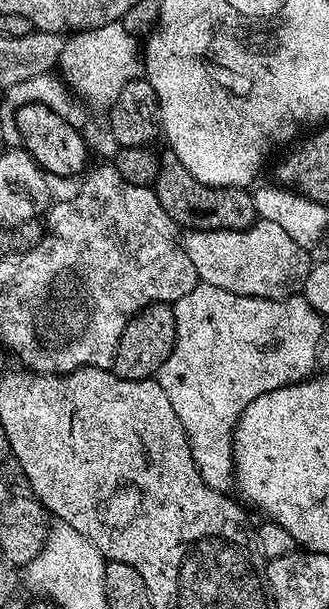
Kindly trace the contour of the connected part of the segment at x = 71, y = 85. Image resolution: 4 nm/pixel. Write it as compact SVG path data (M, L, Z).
M121 22L99 26L86 32L76 32L66 41L59 75L74 97L82 101L90 100L95 107L105 110L112 105L115 98L119 98L119 90L123 90L127 82L142 75L142 45L139 40L137 44L136 38L124 28L125 26Z

